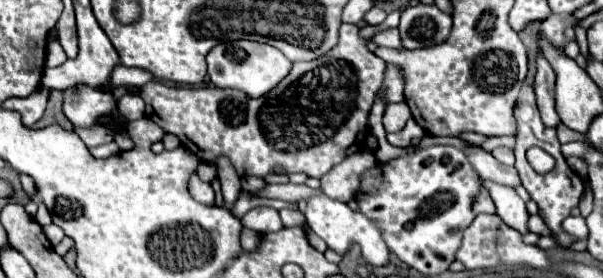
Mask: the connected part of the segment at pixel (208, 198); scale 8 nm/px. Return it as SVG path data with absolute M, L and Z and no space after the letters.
M191 174L189 178L189 194L201 204L215 204L215 194L213 194L211 184L201 182L197 174Z

